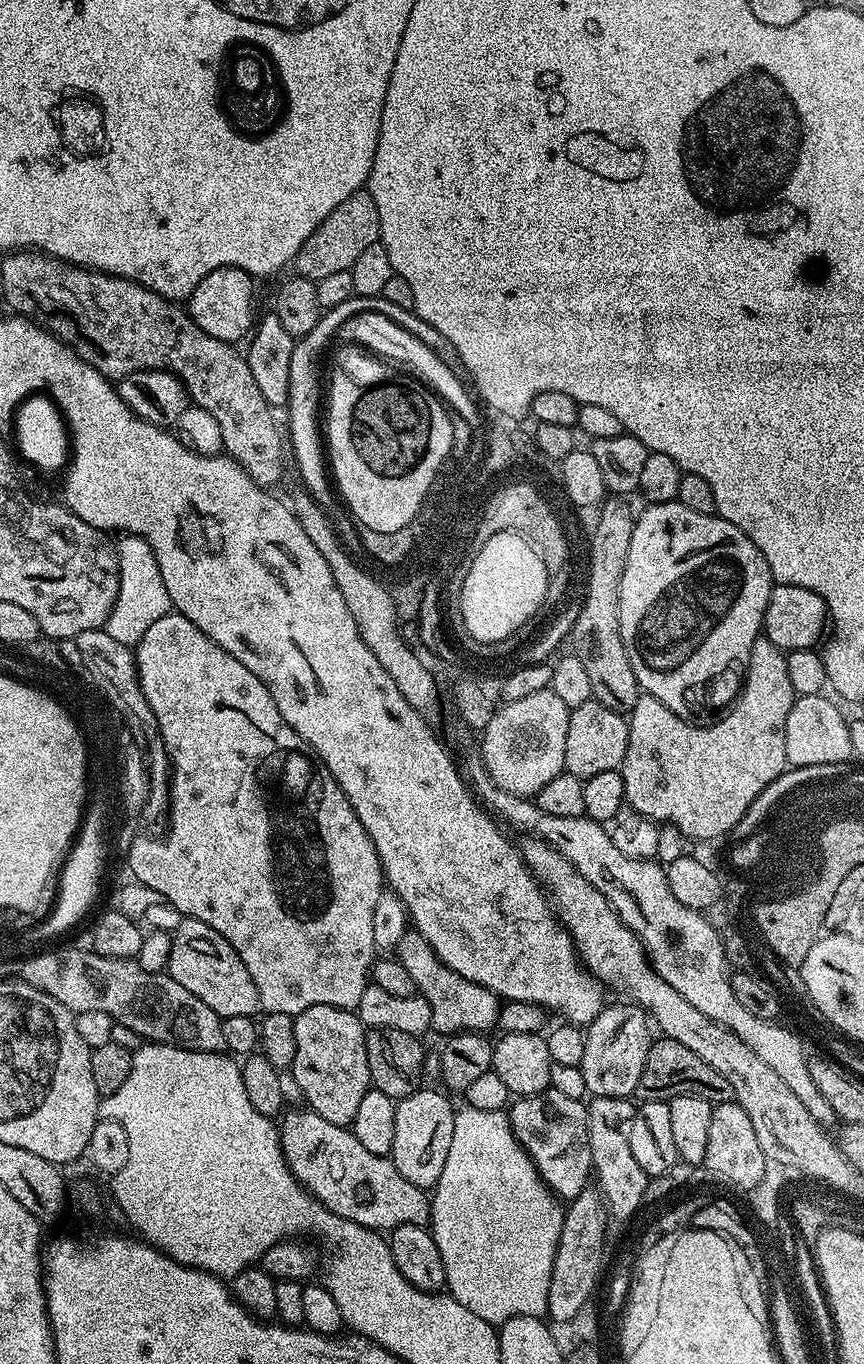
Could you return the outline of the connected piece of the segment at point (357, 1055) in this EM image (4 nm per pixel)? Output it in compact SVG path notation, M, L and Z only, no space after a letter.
M310 1006L295 1021L294 1062L290 1071L298 1082L303 1103L327 1122L351 1125L362 1098L372 1088L364 1023L355 1011L338 1006Z

